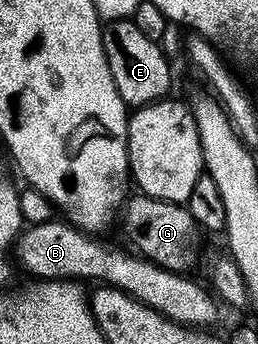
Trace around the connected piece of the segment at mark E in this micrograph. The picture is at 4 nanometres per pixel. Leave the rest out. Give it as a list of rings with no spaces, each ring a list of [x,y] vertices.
[[[129,18],[126,20],[109,20],[103,25],[104,49],[106,50],[106,62],[110,66],[110,74],[114,78],[114,86],[118,86],[118,94],[123,98],[125,105],[143,106],[154,104],[157,100],[165,99],[169,95],[168,87],[172,84],[172,68],[164,57],[161,45],[157,41],[145,38],[138,26]]]

